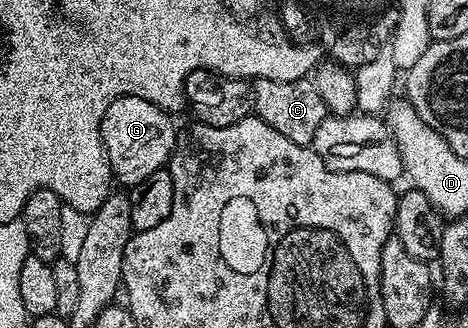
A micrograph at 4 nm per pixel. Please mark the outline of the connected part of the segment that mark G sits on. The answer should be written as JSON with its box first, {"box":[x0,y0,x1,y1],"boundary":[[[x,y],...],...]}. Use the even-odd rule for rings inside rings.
{"box":[101,95,179,185],"boundary":[[[124,95],[107,105],[107,113],[103,113],[101,122],[101,136],[109,168],[113,170],[118,184],[132,185],[143,181],[143,177],[151,177],[151,173],[162,170],[168,164],[179,134],[178,128],[173,128],[169,119],[172,118],[166,112],[143,97]]]}

